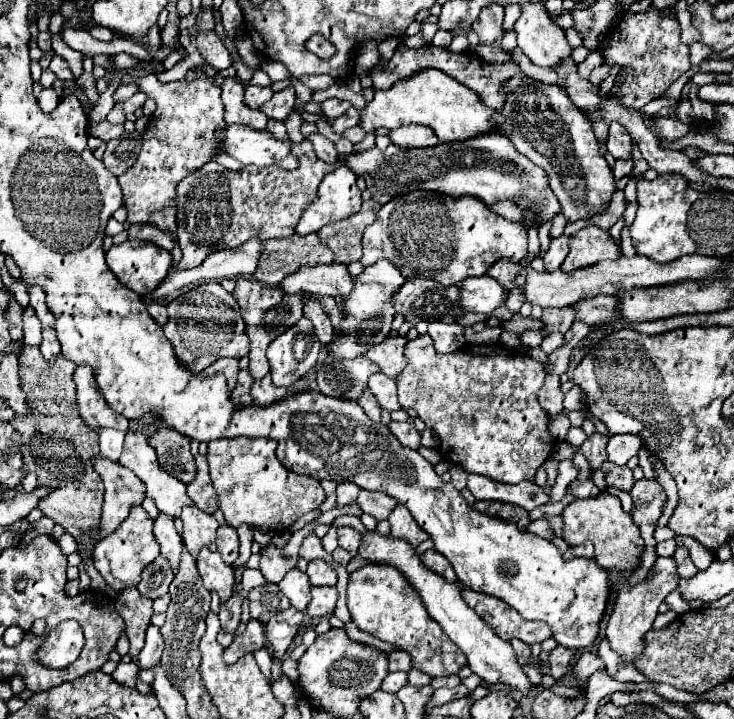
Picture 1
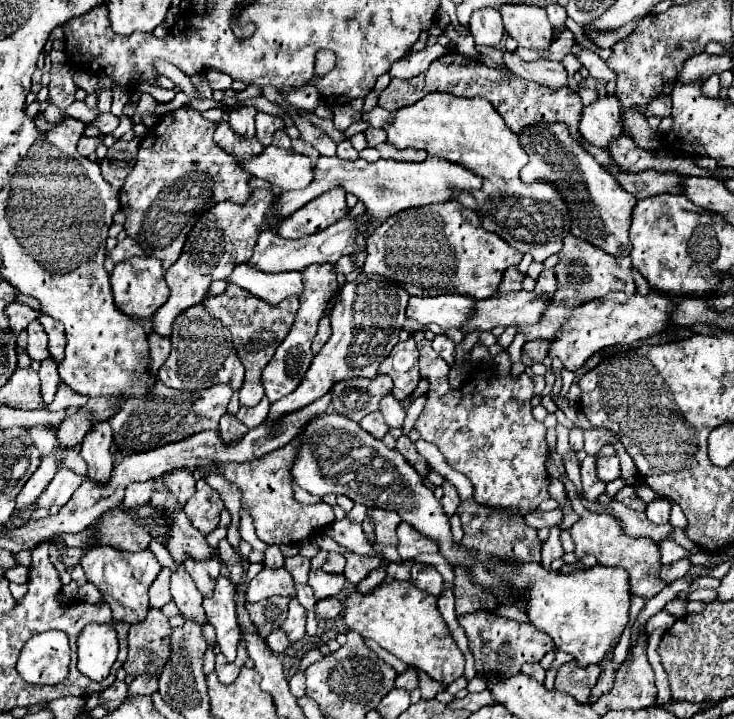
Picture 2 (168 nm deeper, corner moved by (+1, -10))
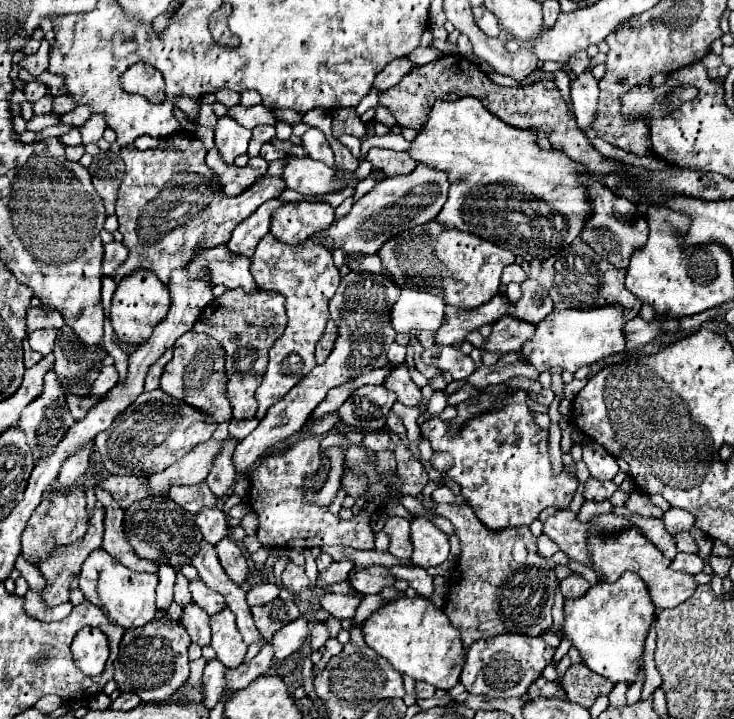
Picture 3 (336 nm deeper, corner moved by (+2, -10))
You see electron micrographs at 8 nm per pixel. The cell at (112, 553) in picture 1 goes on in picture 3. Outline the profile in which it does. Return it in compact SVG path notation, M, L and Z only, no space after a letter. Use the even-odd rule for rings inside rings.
M102 548L94 550L86 562L82 564L82 572L78 576L78 586L84 592L86 600L94 606L102 608L106 616L124 628L138 628L148 624L156 614L154 604L154 588L158 584L156 574L138 574L130 572L126 566L118 564L110 554L106 554Z

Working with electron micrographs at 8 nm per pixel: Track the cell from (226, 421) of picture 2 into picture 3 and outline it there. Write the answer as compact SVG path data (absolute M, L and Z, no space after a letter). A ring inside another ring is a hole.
M226 438L224 444L226 444L224 450L216 456L212 470L210 470L208 478L204 480L204 482L210 486L212 494L214 494L214 496L220 496L220 498L222 498L222 496L228 496L228 494L232 492L234 480L236 480L236 470L234 470L234 466L232 466L232 452L234 452L238 440Z

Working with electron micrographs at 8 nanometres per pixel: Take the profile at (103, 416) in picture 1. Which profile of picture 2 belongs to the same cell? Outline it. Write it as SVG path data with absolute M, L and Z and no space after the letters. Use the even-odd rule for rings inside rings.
M107 420L101 424L93 424L93 432L85 436L81 446L81 456L89 464L89 478L97 482L107 482L113 470L111 460L111 444L113 444L113 428Z

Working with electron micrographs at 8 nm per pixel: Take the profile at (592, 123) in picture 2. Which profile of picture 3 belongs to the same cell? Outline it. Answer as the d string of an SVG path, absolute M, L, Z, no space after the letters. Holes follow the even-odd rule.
M584 70L580 76L576 76L574 82L570 82L570 94L572 94L572 106L578 126L590 128L590 124L594 122L598 94L600 94L598 80L592 76L590 70Z

